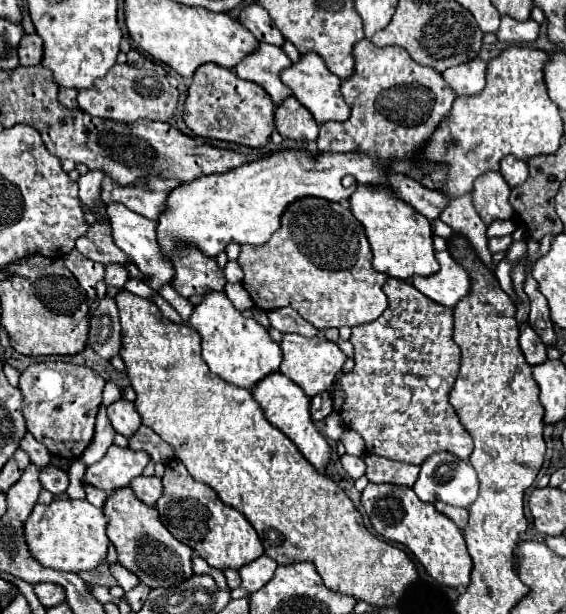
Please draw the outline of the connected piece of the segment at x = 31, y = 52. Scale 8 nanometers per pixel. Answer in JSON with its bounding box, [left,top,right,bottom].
[19,35,43,65]

